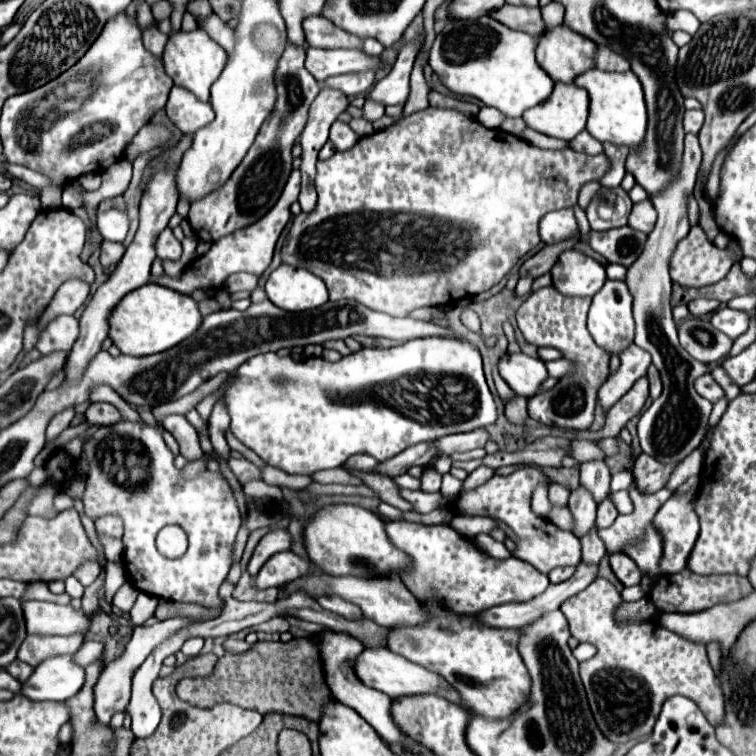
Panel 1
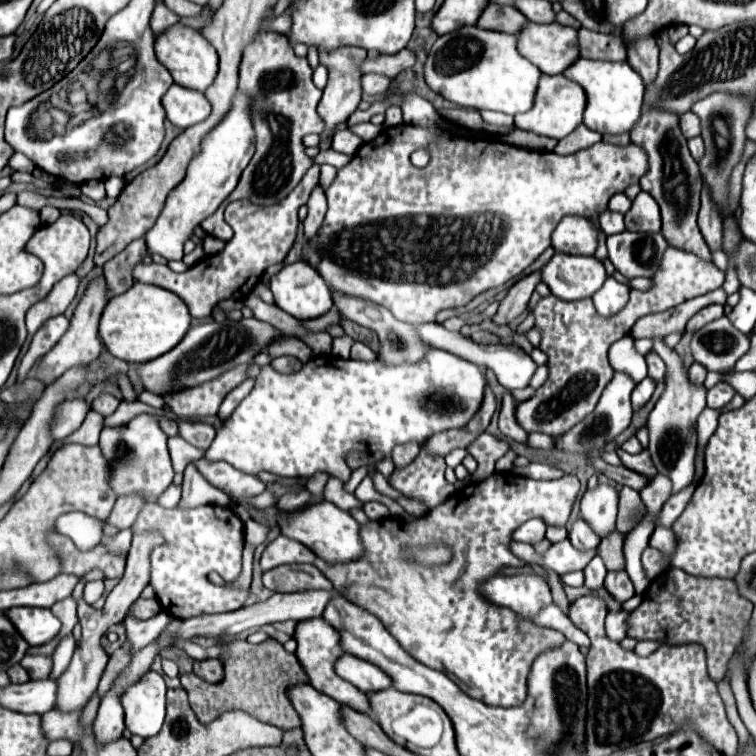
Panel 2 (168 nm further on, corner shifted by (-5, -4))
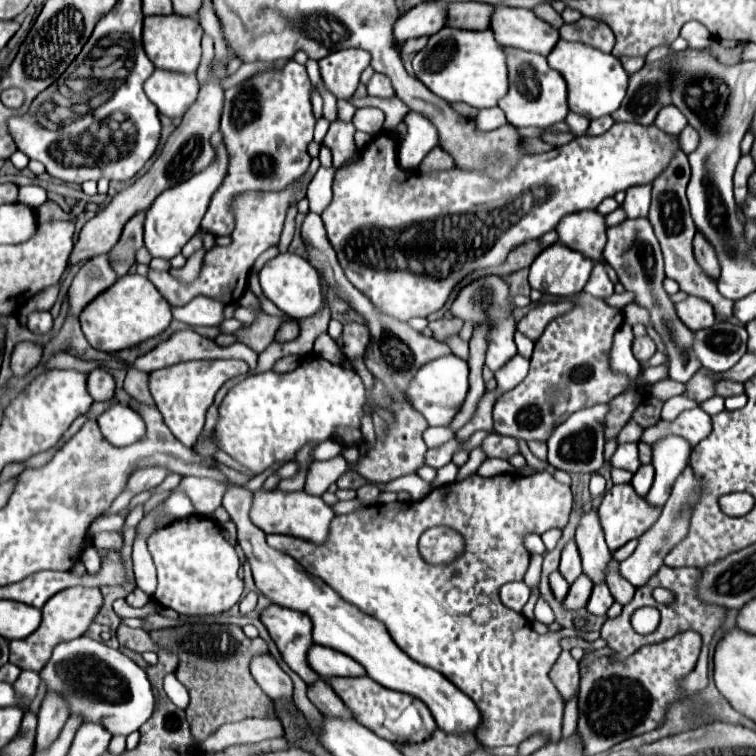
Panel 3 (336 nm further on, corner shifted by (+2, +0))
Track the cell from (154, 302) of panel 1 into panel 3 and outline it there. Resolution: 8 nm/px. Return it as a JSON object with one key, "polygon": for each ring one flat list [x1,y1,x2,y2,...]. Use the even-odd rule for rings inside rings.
{"polygon":[[125,274,111,288,107,288,107,292,95,296,95,300,91,300,91,304,87,304,79,314,81,330,87,342,103,352,119,352,123,348,149,340,161,334,169,326,171,318,173,316,169,302,145,276,139,274]]}

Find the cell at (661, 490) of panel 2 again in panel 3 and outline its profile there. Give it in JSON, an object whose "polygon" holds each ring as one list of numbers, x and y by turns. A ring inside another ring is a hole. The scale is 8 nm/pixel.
{"polygon":[[651,464,641,466,641,468,635,472,631,484,633,484,635,492,639,492,639,496,645,496,647,490,651,488,651,484,653,484,653,466,651,466]]}

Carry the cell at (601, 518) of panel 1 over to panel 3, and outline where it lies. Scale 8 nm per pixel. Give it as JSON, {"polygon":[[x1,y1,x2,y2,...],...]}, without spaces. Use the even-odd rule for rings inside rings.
{"polygon":[[613,560,613,562,611,562,611,568,609,568,609,572,607,572,607,586,609,586,609,590,611,590,613,600,619,602,621,606,625,606,625,604,631,602,631,598,633,598,633,594,635,594,635,588,633,588,631,584,627,584,627,580,623,580,623,578,619,576,617,566,619,566,619,562]]}

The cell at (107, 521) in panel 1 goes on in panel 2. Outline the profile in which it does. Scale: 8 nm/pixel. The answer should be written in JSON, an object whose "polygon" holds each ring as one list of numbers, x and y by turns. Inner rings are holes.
{"polygon":[[122,496,116,500,106,522,118,530,126,530,134,524,140,506,142,506,142,500,138,500,138,496]]}

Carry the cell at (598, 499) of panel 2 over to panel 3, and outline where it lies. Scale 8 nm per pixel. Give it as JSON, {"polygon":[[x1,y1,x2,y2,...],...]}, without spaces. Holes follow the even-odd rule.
{"polygon":[[585,512,581,516,581,522,575,534,575,544,581,556,583,574,593,584,603,584,611,562,611,552,607,544,603,544,603,530,599,528,597,512]]}

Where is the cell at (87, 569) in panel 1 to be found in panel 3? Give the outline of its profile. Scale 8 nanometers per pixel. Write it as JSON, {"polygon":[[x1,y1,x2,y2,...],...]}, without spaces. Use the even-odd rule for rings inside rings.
{"polygon":[[65,588,63,592,51,596,47,600,47,604,41,608,43,612,43,622,41,626,27,638,23,640,11,640,9,642,9,662,19,666,21,670,35,670,39,672,47,660,51,658,51,652,53,648,59,644,59,642,65,642,65,640,73,640,77,636,83,636,89,628,89,624,93,622,93,618,97,616,99,608,103,604,103,598,101,598,101,592,99,588]]}

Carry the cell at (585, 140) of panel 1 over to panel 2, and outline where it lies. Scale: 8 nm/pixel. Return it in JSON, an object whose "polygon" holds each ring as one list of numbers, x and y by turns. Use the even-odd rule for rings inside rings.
{"polygon":[[580,124,580,128,576,128,570,136,566,136,566,140,558,142,554,152,556,154,574,154,578,150,594,146,600,140,602,140,602,134,598,134,598,132,590,130,590,128,586,128,584,124]]}

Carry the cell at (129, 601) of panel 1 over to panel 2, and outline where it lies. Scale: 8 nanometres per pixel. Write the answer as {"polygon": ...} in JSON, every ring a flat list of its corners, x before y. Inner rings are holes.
{"polygon":[[138,598,132,608,128,610,128,614,136,620,148,620,152,616,156,616,158,612,162,610,162,606,158,604,158,600,144,600,144,598]]}

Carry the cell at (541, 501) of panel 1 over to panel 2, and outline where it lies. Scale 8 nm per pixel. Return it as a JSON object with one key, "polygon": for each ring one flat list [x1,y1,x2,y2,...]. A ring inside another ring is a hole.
{"polygon":[[532,518,532,520,528,522,528,526,520,526,520,528,512,534,512,540,534,544,534,542,538,542,538,540,544,538,544,532,546,532,546,524,544,524,540,518]]}

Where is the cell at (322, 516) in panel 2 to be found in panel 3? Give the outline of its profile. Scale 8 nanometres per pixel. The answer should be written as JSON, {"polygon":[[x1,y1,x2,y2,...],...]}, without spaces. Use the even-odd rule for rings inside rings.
{"polygon":[[279,488,253,492,253,506,249,514,253,524,261,528,265,534,289,534,303,540,311,540,315,544,325,542,333,516,335,514,331,512,331,508,319,496,311,496,311,494,307,496,305,490,283,492]]}

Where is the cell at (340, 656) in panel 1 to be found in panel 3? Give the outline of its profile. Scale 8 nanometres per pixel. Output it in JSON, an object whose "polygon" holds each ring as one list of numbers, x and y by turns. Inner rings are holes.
{"polygon":[[269,604,265,610,261,610,259,620,267,628,283,660,293,672,297,672,307,684,321,678,307,666,307,650,313,644,311,640,313,624,309,616,297,610,287,610,279,604]]}

